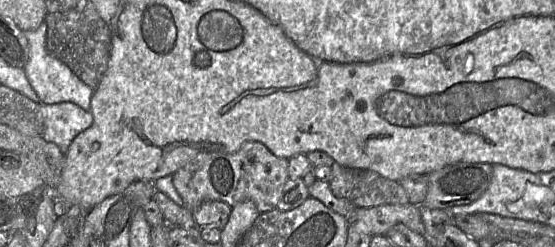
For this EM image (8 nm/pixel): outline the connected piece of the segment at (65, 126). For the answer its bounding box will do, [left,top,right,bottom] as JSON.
[41,102,93,154]

